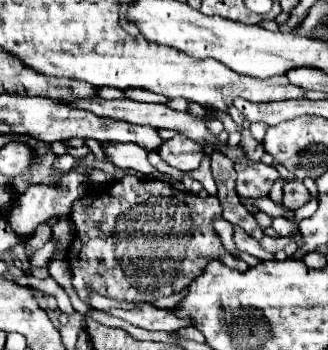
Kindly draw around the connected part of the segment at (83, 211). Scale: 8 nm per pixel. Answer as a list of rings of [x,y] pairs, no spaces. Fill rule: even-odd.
[[[124,176],[104,192],[76,201],[78,205],[72,206],[70,215],[76,231],[66,258],[70,262],[72,284],[80,300],[88,302],[90,292],[96,292],[128,304],[152,304],[160,296],[170,296],[172,290],[182,290],[186,282],[192,282],[204,272],[210,260],[220,260],[230,268],[236,266],[236,270],[248,268],[246,262],[224,250],[212,228],[214,216],[222,214],[216,196],[190,196],[188,204],[180,202],[180,198],[156,198],[150,202],[152,206],[140,206],[142,212],[136,212],[136,216],[132,212],[132,220],[120,220],[114,234],[117,217],[128,212],[133,205],[147,203],[149,194],[172,196],[175,192],[170,184],[160,180]],[[146,208],[150,208],[152,218],[146,218]]]

